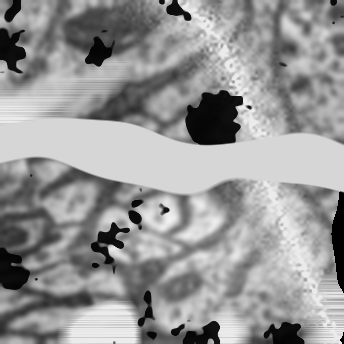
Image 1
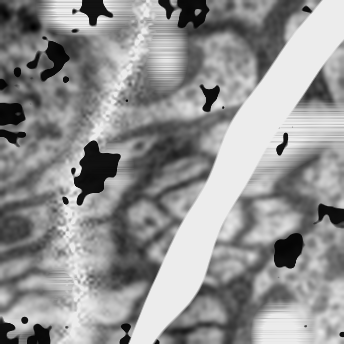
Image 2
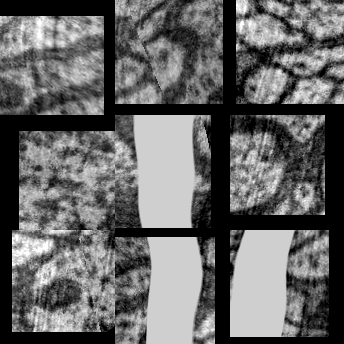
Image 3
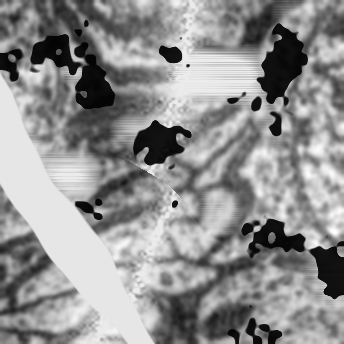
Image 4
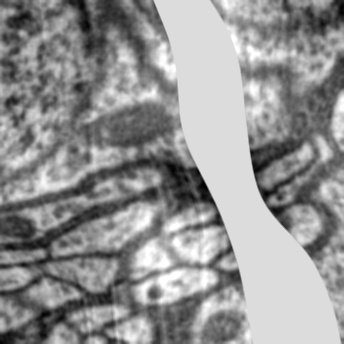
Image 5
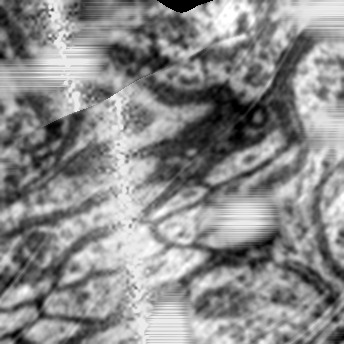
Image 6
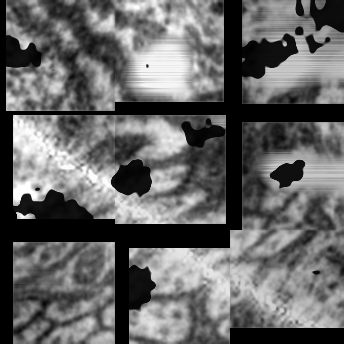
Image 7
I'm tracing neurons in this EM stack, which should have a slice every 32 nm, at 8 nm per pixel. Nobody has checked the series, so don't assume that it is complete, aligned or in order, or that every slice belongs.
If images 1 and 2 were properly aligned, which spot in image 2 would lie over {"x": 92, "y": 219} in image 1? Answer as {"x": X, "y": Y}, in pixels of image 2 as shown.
{"x": 118, "y": 216}

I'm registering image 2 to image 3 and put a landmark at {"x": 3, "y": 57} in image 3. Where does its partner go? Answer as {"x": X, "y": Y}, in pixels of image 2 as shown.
{"x": 23, "y": 197}

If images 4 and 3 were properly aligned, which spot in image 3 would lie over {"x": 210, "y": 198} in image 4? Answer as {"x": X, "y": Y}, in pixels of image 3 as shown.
{"x": 158, "y": 45}

